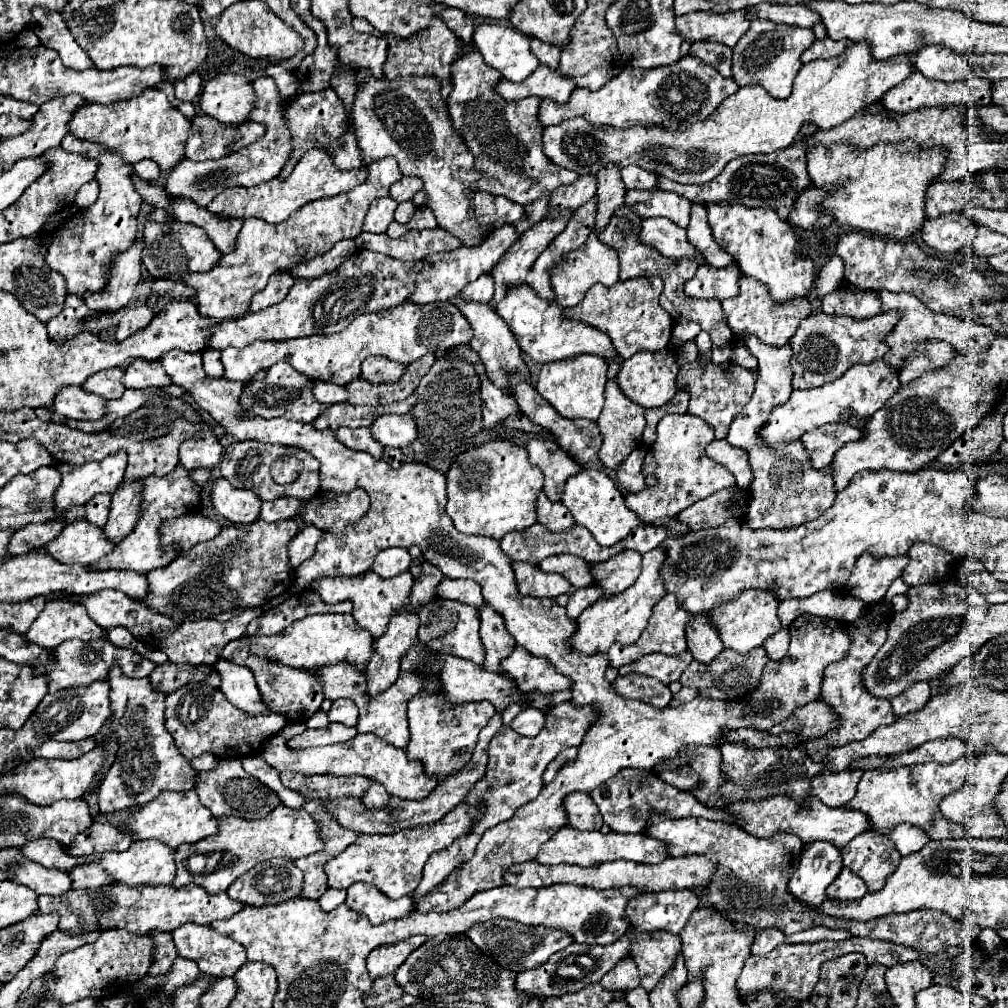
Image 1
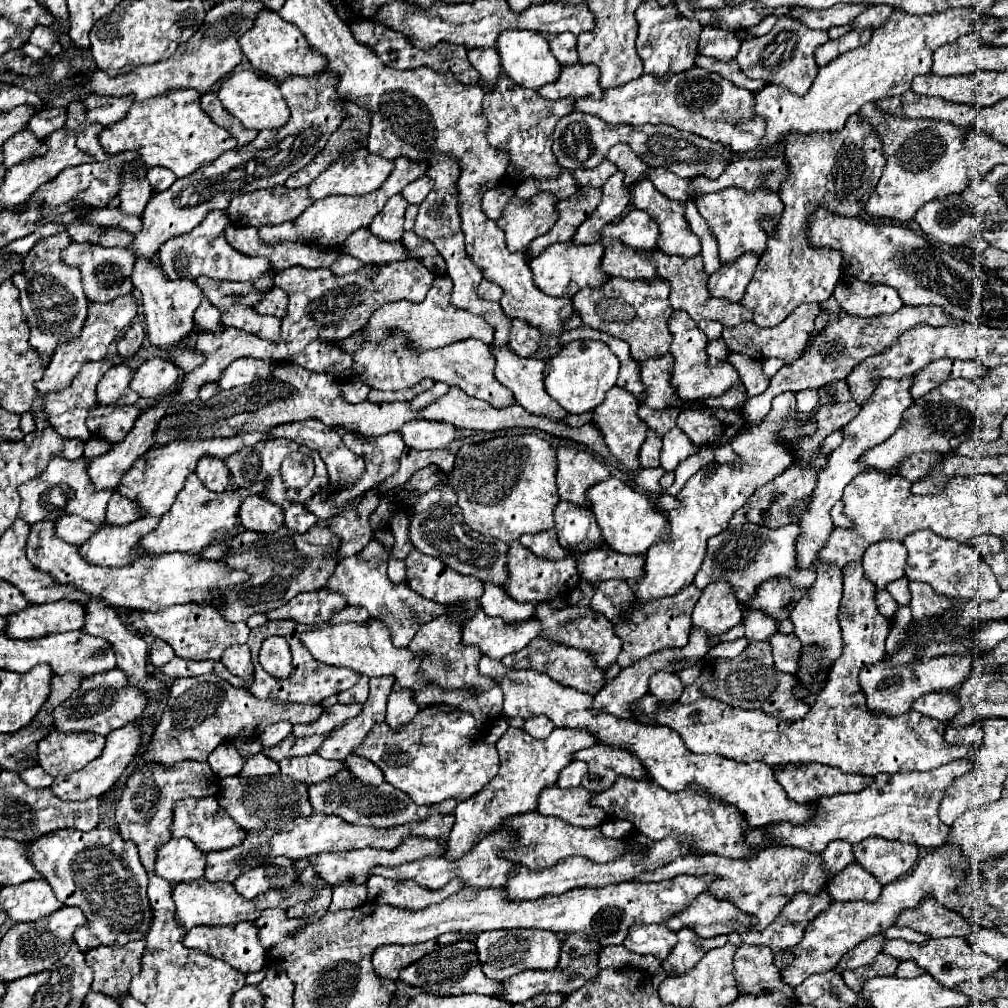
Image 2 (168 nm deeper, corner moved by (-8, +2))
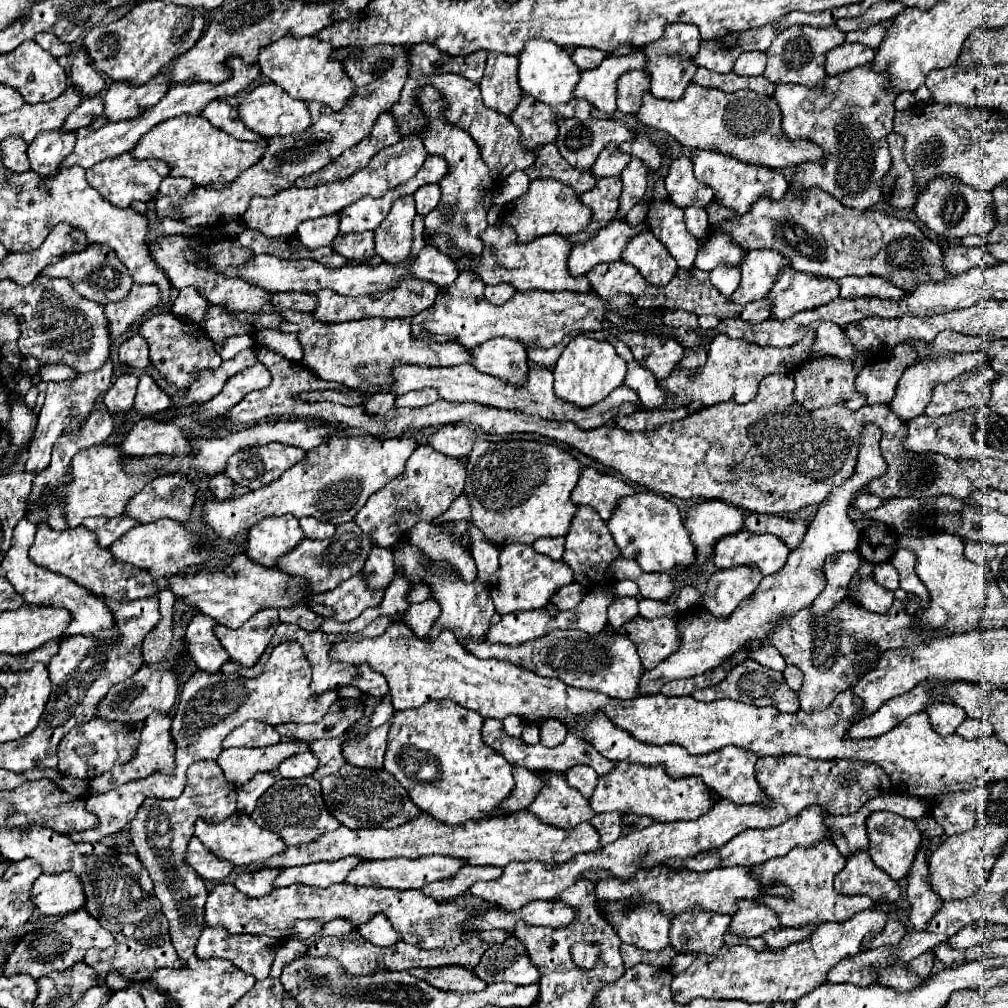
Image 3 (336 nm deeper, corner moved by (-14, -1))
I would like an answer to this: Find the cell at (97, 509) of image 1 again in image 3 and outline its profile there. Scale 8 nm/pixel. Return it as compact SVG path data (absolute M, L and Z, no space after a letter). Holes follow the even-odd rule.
M164 475L148 483L136 499L130 499L124 515L132 515L140 523L152 523L160 517L186 521L196 503L196 491L190 477Z

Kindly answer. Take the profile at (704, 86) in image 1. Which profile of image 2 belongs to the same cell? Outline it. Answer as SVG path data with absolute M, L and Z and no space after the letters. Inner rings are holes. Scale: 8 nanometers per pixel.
M692 66L690 70L678 72L666 80L658 80L652 74L642 74L640 78L624 86L604 90L604 96L600 100L576 98L574 112L596 114L608 124L642 126L642 124L662 122L678 130L694 132L702 138L722 142L728 148L732 148L732 152L748 152L748 150L760 150L758 140L762 138L766 128L762 120L754 120L752 98L754 96L750 90L730 84L716 72Z

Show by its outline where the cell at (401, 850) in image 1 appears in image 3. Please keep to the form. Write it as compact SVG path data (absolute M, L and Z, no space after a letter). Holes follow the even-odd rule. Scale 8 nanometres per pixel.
M340 859L336 863L310 863L300 867L280 869L280 875L274 879L274 887L288 887L288 885L310 885L310 887L328 887L342 883L348 871L360 863L358 859Z

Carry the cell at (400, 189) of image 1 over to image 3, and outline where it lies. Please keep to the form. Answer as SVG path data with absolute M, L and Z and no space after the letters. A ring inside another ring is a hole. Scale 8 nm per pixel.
M424 185L414 193L416 211L420 215L428 215L440 203L440 185Z

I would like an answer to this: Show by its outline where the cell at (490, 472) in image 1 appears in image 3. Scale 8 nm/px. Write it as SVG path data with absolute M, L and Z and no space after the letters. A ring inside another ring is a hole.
M476 441L468 467L466 497L472 503L472 519L476 527L496 545L534 543L540 537L566 537L578 505L570 501L570 493L580 479L580 463L564 449L540 441Z

